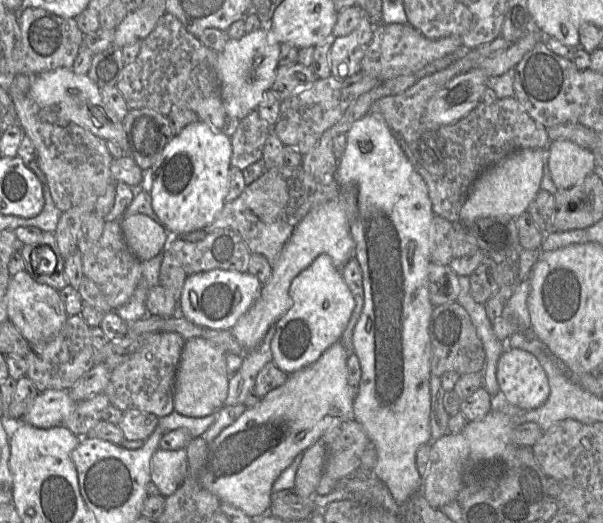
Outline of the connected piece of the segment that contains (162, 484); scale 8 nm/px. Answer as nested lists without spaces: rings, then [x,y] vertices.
[[[186,448],[179,450],[157,449],[150,462],[151,482],[154,483],[161,496],[167,497],[180,486],[188,472],[188,458]]]

